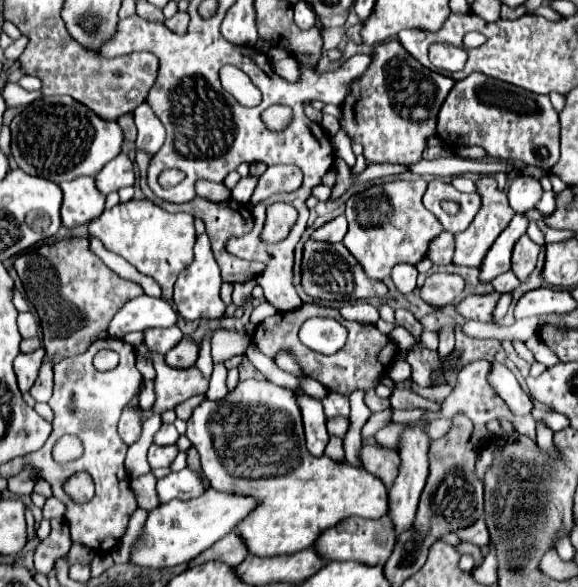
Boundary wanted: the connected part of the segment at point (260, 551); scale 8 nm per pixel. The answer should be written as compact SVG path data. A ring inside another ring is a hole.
M267 379L241 381L235 391L221 401L205 399L189 417L185 435L197 447L201 455L201 469L215 491L257 497L257 507L235 527L235 533L243 539L251 555L271 557L303 551L313 545L323 529L337 525L347 517L357 515L365 519L379 519L387 515L387 487L383 487L381 479L369 471L355 469L349 463L333 463L326 455L313 457L307 449L303 449L303 445L297 451L295 467L295 443L305 441L299 407L289 389L283 389ZM269 477L275 477L275 499L269 499L269 489L263 489L265 485L261 483L261 479Z

